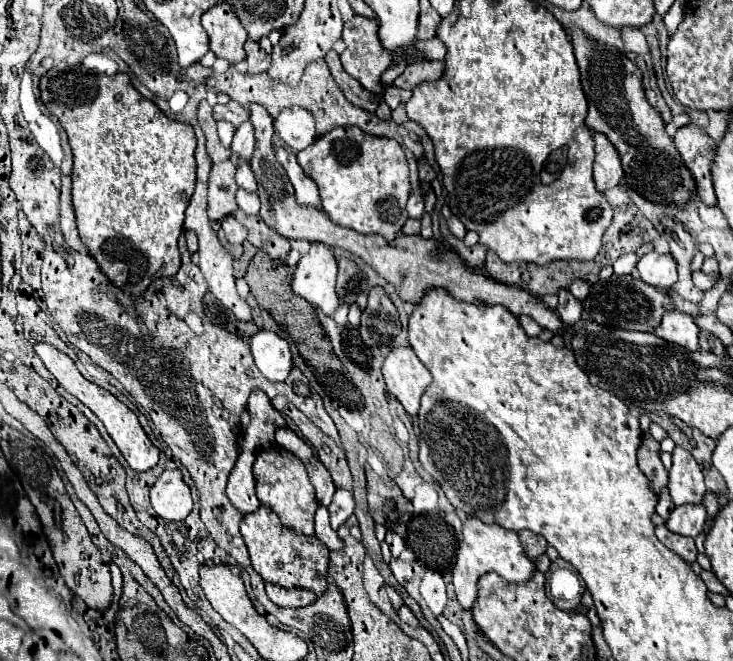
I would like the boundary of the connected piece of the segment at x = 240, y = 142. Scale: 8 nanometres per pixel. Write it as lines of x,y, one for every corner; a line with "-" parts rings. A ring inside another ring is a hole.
244,121
244,123
236,129
230,149
232,149
238,157
244,157
244,159
250,159
250,157
252,157
252,151
254,151
254,127
252,127
250,121

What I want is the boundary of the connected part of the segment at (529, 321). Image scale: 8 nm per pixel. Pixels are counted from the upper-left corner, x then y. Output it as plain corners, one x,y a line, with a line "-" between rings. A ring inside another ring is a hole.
520,315
518,321
520,321
520,325
522,325
522,329
526,331
528,337
538,337
538,333
542,331
542,327
532,317
528,317
528,315

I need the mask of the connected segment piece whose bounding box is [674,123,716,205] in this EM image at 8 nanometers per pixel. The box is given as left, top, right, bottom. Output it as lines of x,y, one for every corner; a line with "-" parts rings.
690,123
676,131
674,145
686,169
692,173
696,181
698,199
706,205
716,205
716,195
712,189
712,175
710,175
710,165
716,149
714,139
710,139
704,129

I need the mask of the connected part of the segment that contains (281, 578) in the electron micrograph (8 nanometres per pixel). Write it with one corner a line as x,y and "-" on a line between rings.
260,505
254,513
248,513
242,517
240,535
248,547
254,571
264,581
282,585
286,589
290,589
290,587
312,589
316,595
322,595
326,591
328,547
316,535
302,537
302,533
296,533
294,529
284,529
284,525
280,525
280,519
276,517
276,513
272,509
268,509
266,505

